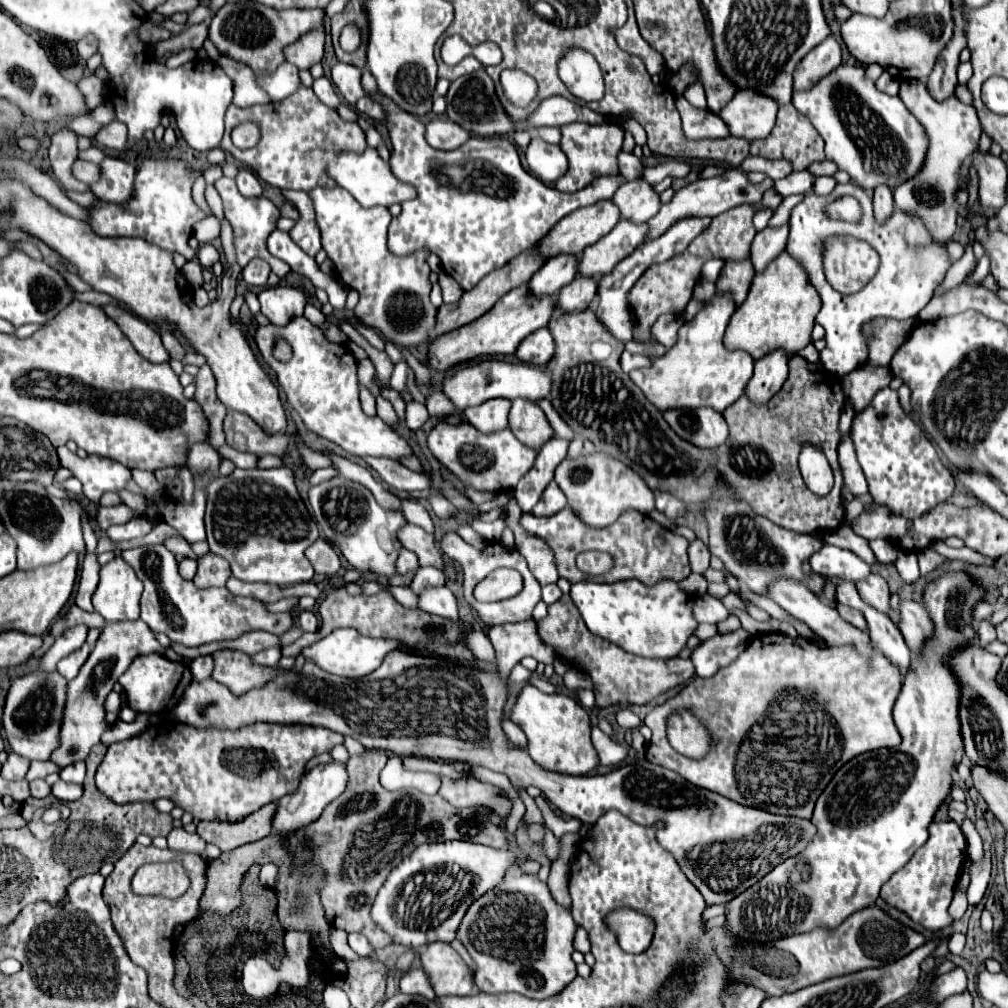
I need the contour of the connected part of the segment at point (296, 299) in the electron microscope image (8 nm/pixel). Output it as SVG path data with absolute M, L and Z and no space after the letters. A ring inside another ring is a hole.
M275 286L259 292L261 314L275 326L287 326L293 318L303 316L307 298L301 290L289 286Z

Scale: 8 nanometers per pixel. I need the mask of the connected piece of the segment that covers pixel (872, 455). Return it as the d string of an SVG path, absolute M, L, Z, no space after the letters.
M879 390L871 404L855 416L853 440L871 496L891 512L917 518L953 494L955 482L949 468L943 466L923 430L903 412L895 390Z

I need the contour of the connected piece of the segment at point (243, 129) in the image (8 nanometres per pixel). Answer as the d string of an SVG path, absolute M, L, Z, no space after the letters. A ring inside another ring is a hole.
M243 122L233 128L231 138L237 148L251 148L251 146L255 146L255 142L259 142L259 126L255 122L253 124Z

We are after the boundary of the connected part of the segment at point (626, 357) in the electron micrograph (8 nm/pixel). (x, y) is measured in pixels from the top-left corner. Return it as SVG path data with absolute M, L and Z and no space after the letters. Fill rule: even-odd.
M624 350L620 357L620 365L624 372L629 373L635 368L645 368L649 366L651 360L643 354L631 354L631 352Z

